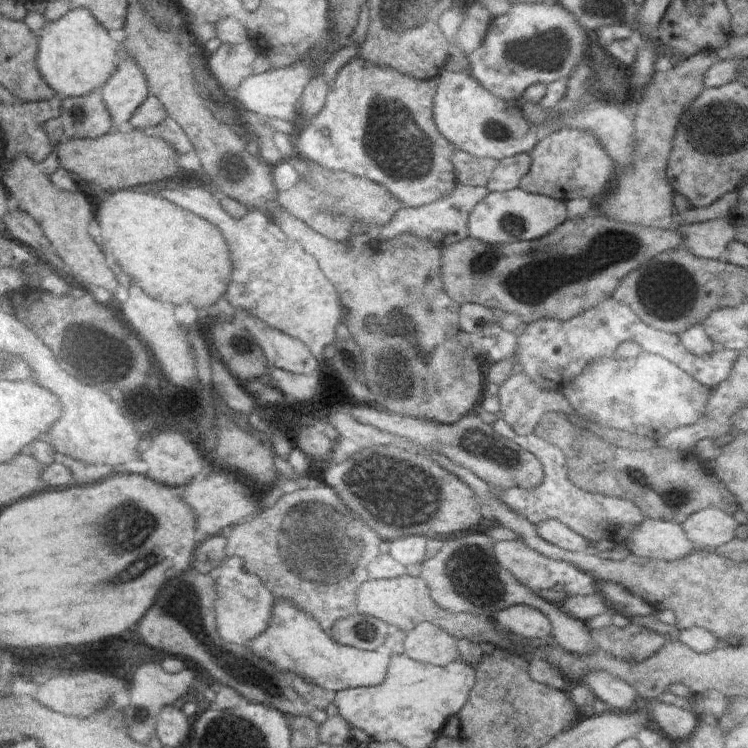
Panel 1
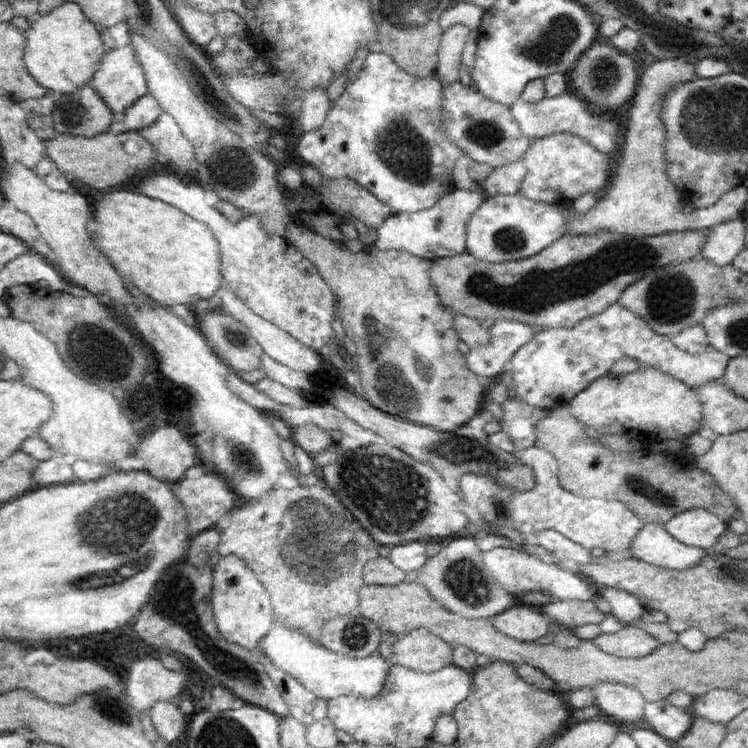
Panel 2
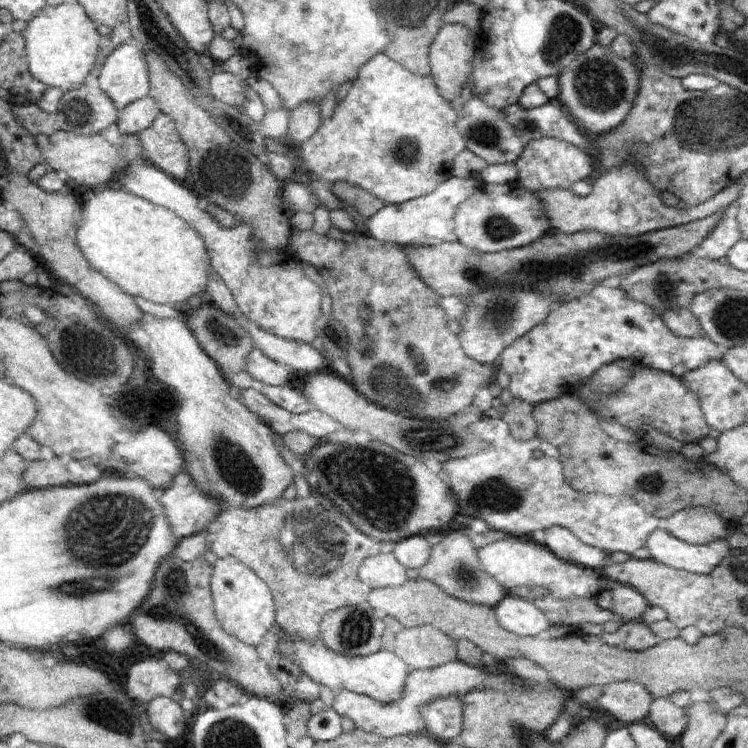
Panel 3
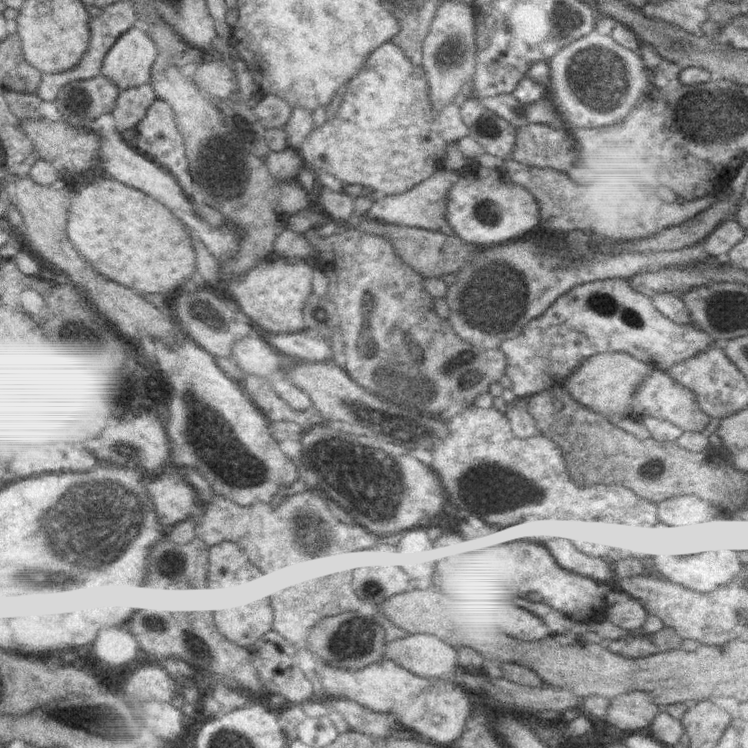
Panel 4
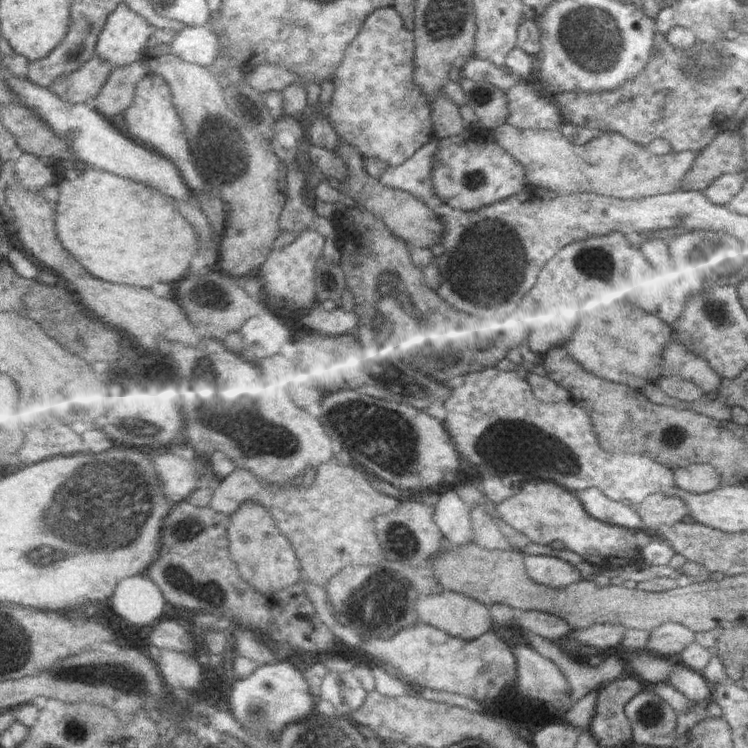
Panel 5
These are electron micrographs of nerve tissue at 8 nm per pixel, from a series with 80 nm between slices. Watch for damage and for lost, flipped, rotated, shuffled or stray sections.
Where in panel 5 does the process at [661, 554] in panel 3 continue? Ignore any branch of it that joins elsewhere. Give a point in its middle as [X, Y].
[732, 509]

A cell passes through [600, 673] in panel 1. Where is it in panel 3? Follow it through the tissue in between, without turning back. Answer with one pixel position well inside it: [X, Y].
[629, 701]

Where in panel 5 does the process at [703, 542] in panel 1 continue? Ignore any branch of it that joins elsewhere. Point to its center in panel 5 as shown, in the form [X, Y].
[703, 478]

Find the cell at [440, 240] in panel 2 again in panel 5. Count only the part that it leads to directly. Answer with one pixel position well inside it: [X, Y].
[489, 259]

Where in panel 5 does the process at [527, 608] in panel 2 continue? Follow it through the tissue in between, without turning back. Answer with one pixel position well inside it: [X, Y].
[545, 570]

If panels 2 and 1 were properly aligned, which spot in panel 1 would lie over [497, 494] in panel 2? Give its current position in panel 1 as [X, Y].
[498, 486]

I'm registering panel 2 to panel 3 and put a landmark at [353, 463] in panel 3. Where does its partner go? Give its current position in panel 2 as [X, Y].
[357, 463]

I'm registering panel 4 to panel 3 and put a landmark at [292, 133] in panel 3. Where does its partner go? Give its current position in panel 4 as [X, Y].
[291, 125]

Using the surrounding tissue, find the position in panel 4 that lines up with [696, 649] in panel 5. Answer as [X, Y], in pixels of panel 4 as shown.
[666, 722]

